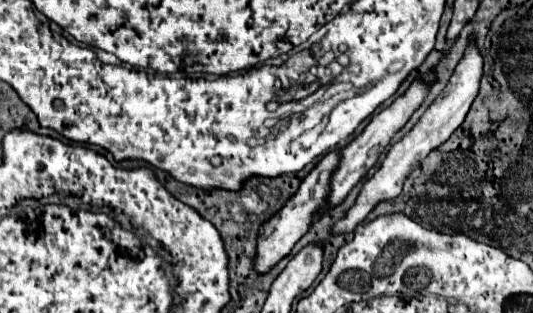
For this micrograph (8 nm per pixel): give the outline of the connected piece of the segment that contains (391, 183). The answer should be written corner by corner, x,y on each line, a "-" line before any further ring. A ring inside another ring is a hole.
470,37
468,45
466,45
466,51
462,55
462,59
458,61
448,85
444,87
442,95
438,95
434,99
434,103
428,107
428,111
422,115
422,119
414,125
414,129
402,137
400,143
392,145
392,149
388,151
384,163
380,165
380,169
364,183
358,199
356,199
356,205
348,211
348,215
344,219
340,219
336,225
334,225
334,233
350,233
352,229
356,229
358,223
362,223
362,219
374,209
376,203
380,201
386,201
386,199
394,199
400,195
402,191
402,185
406,181
406,177
420,165
420,161
432,151
436,149
440,143
444,143
464,121
468,109
472,107
476,95
478,95
478,89
480,89
480,77
482,77
482,55
478,51
478,45
474,41
474,37

